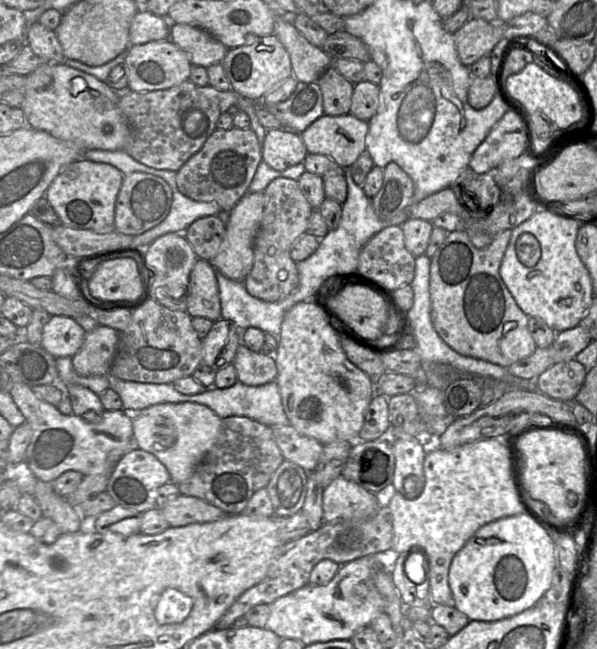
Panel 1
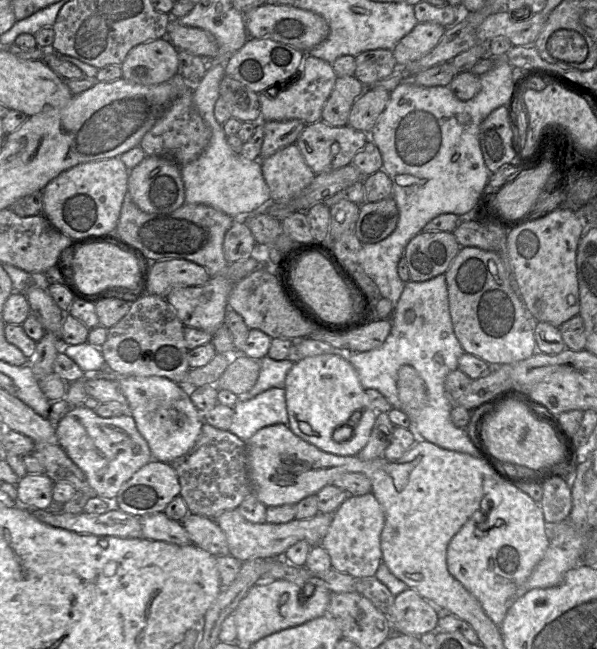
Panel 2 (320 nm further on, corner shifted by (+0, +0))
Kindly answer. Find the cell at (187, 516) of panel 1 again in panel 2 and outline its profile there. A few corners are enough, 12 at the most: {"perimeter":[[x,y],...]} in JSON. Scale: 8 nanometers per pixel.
{"perimeter":[[237,509],[215,522],[241,562],[321,545],[333,514],[252,523]]}

